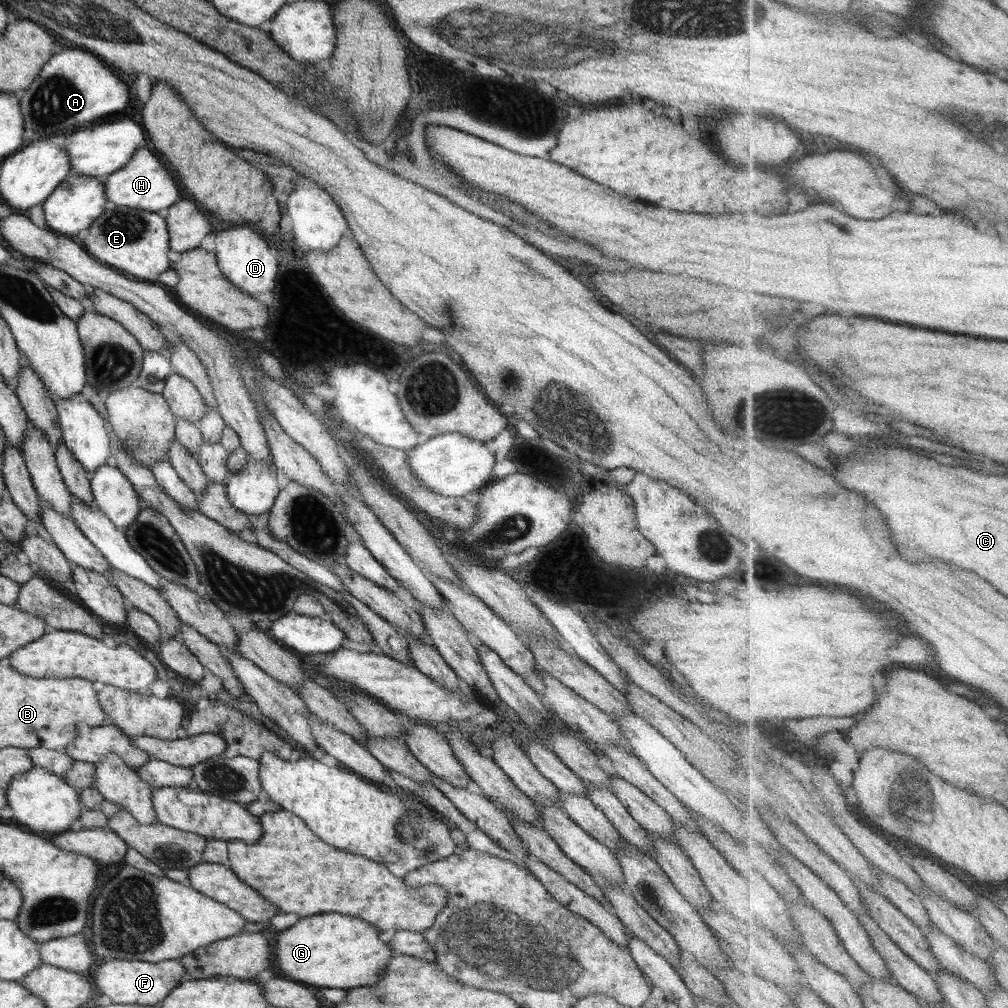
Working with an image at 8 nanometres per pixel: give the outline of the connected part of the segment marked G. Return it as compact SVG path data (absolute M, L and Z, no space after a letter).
M334 912L302 918L292 928L276 936L276 960L286 978L321 988L358 988L382 980L394 951L380 940L374 925L356 917Z

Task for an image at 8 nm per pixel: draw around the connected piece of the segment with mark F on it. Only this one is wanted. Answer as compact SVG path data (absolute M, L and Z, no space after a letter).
M110 960L94 970L92 981L100 995L109 996L114 1004L138 1004L158 1006L176 986L187 979L186 967L178 960L164 960L158 963L136 960Z

